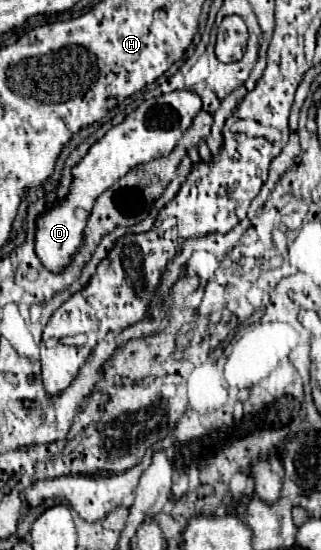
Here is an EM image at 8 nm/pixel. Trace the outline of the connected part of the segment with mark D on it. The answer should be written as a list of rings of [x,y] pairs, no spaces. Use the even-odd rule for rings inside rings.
[[[172,91],[168,95],[146,99],[136,111],[126,115],[120,125],[112,127],[100,141],[96,141],[88,149],[82,161],[72,167],[70,193],[64,199],[56,199],[46,205],[46,209],[36,219],[34,251],[46,269],[62,271],[68,265],[70,255],[78,251],[96,197],[112,187],[132,167],[170,153],[180,135],[190,127],[200,107],[200,97],[190,91]]]

